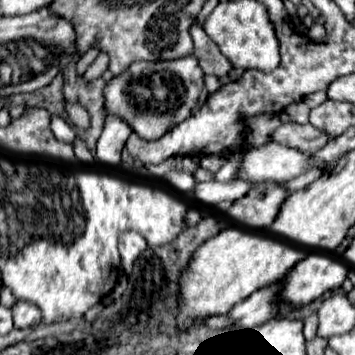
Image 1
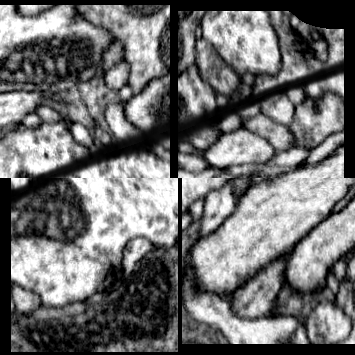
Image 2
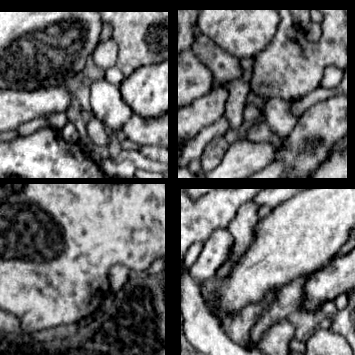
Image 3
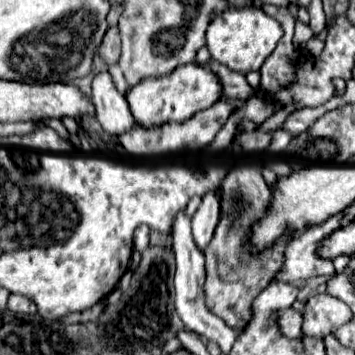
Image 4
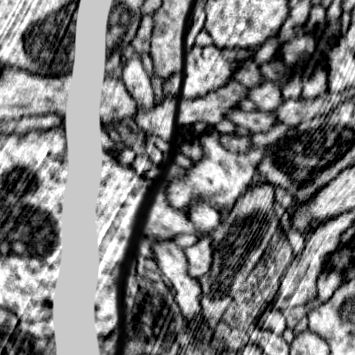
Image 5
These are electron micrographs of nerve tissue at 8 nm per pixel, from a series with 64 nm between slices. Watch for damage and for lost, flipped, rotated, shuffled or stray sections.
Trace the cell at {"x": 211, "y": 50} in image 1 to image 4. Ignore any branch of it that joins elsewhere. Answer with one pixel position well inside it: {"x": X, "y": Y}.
{"x": 236, "y": 88}

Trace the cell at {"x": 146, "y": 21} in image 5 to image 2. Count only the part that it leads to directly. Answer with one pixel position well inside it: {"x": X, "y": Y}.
{"x": 117, "y": 77}

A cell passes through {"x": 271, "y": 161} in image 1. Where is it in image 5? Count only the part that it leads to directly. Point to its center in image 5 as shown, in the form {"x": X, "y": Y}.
{"x": 219, "y": 179}

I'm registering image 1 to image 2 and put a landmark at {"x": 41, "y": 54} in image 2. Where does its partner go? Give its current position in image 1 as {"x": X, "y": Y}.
{"x": 28, "y": 52}

